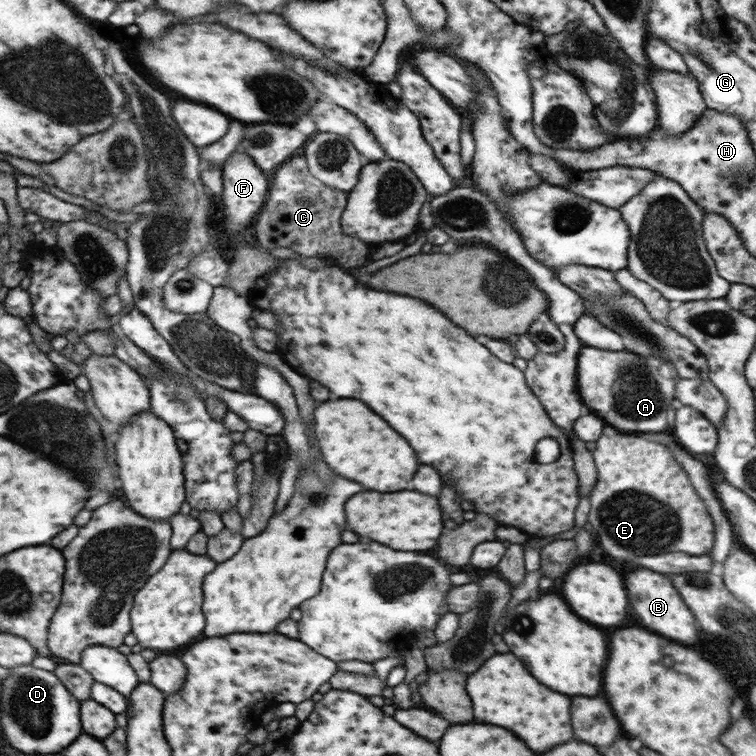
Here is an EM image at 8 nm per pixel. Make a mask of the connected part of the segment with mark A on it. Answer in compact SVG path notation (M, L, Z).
M584 345L577 356L577 387L585 411L593 412L605 425L629 432L665 432L669 410L673 410L674 384L678 376L674 368L657 357L643 357L633 351L608 351Z

